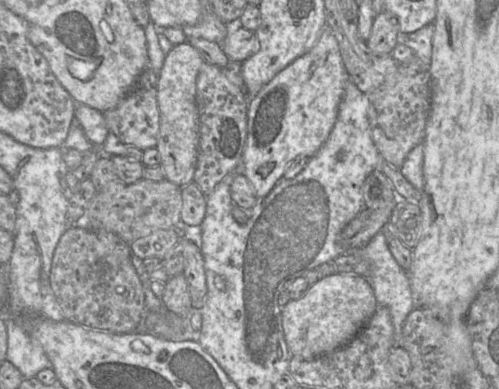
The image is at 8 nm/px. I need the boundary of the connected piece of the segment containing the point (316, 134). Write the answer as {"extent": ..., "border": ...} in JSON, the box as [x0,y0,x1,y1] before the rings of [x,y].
{"extent":[243,27,348,198],"border":[[[325,27],[307,53],[278,72],[248,101],[243,175],[252,184],[257,198],[266,196],[283,178],[290,161],[298,156],[309,160],[325,143],[348,81],[338,42]]]}

